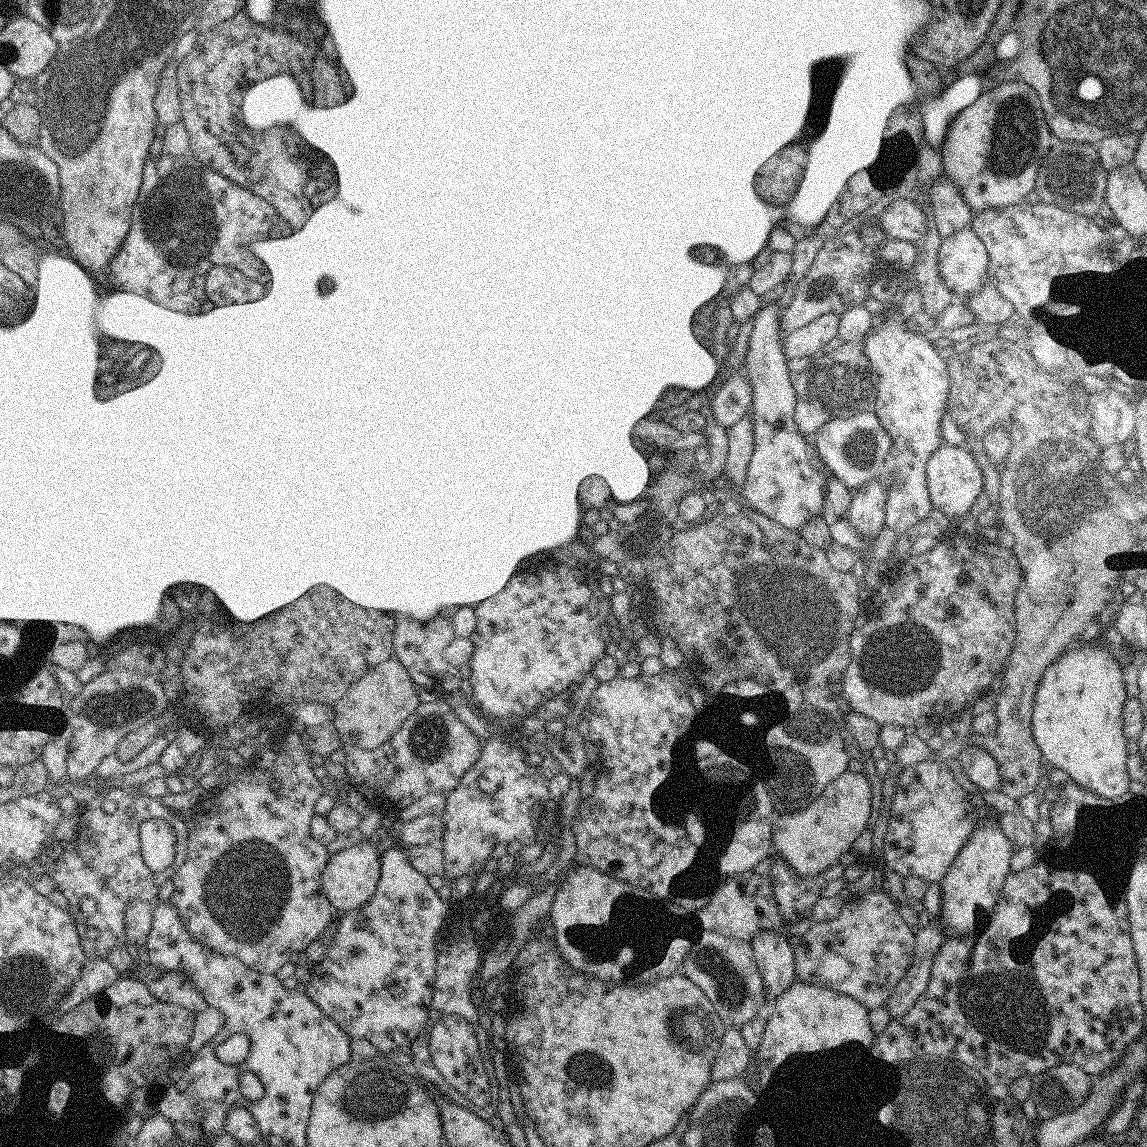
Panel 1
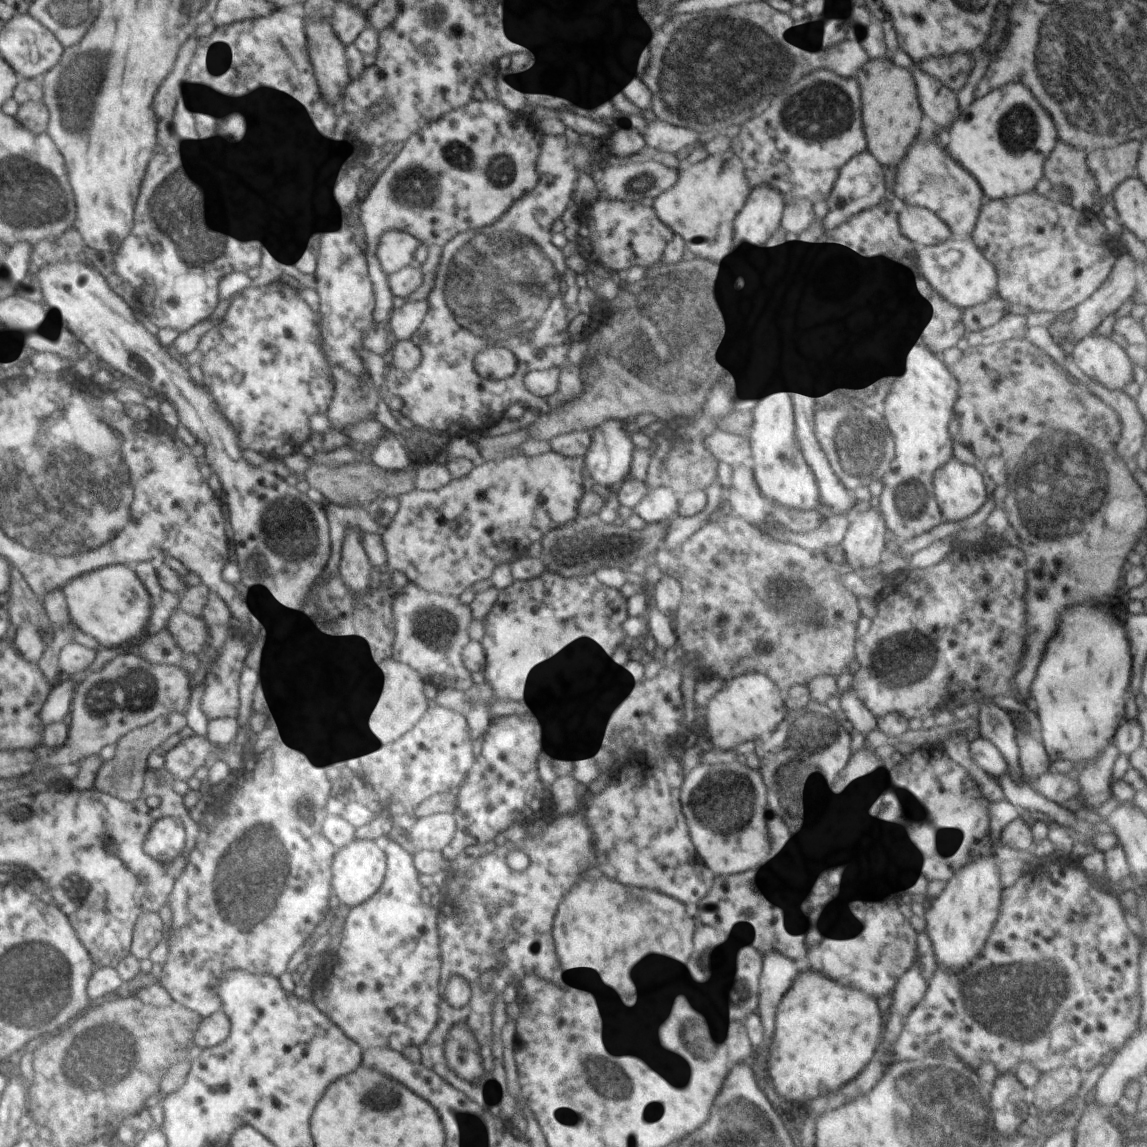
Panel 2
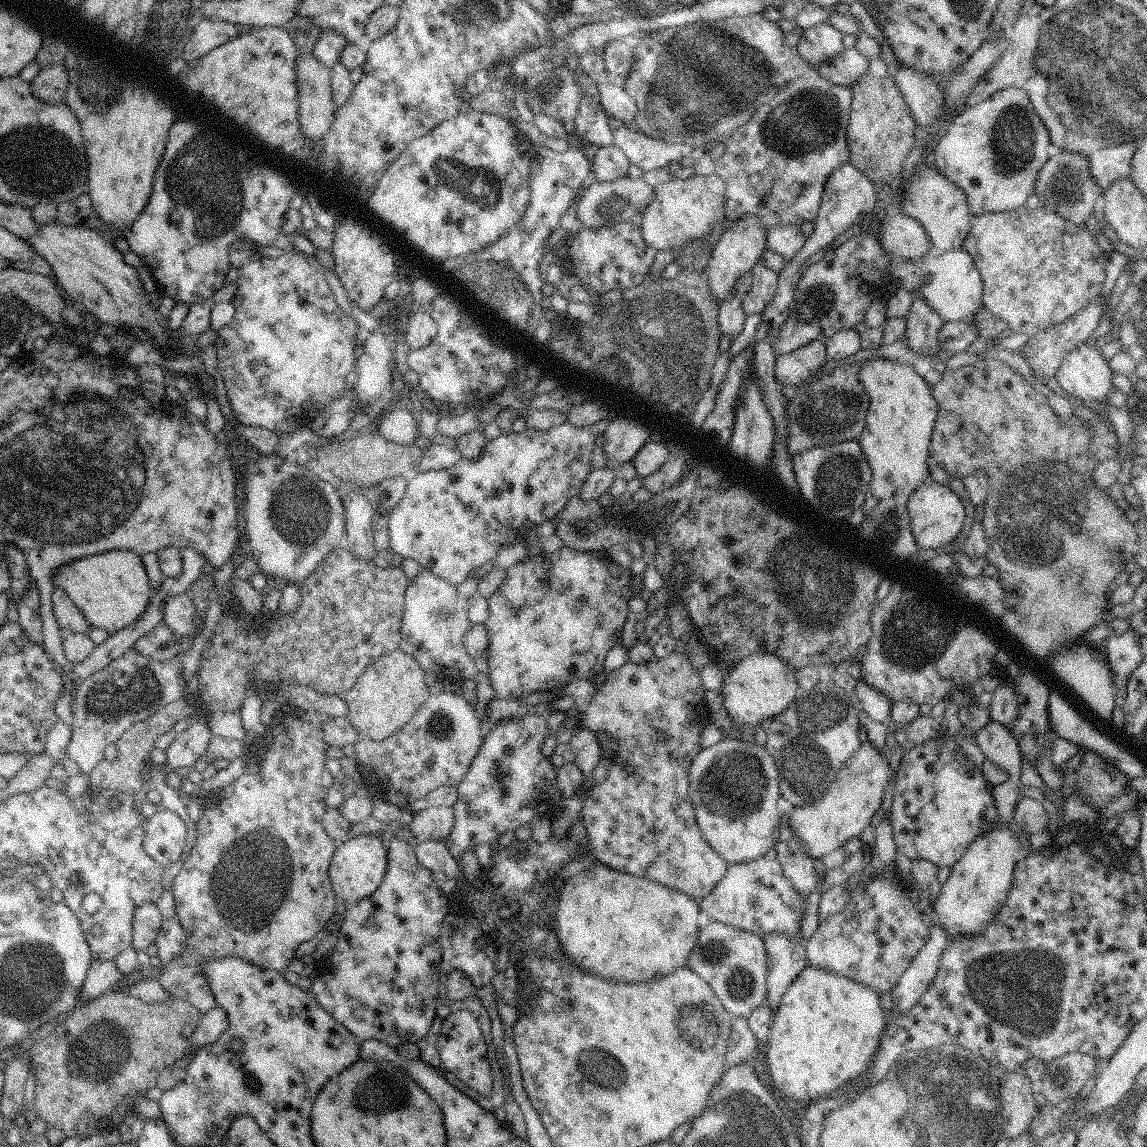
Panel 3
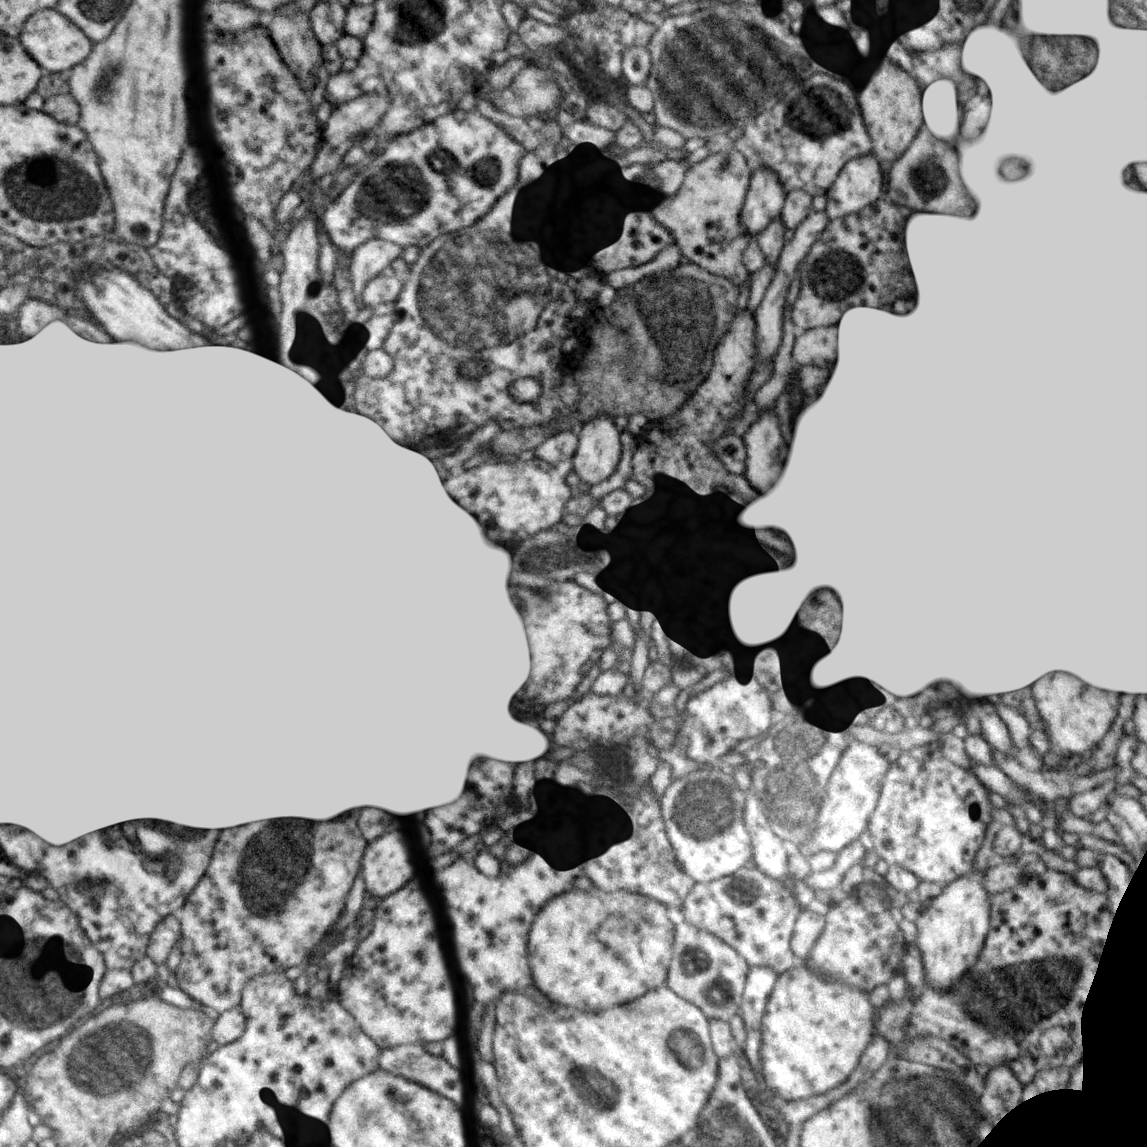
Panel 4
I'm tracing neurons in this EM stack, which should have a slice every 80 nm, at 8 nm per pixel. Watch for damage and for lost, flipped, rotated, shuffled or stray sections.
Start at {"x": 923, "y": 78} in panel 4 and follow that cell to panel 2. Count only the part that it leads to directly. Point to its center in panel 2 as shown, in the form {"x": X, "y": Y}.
{"x": 954, "y": 71}

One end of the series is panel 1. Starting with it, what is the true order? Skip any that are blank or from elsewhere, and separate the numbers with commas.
1, 3, 2, 4

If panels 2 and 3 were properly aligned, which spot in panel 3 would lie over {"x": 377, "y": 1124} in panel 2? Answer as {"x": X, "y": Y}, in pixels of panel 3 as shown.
{"x": 379, "y": 1121}

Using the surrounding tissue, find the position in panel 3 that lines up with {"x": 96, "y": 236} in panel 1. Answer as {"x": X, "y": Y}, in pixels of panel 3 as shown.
{"x": 116, "y": 206}

